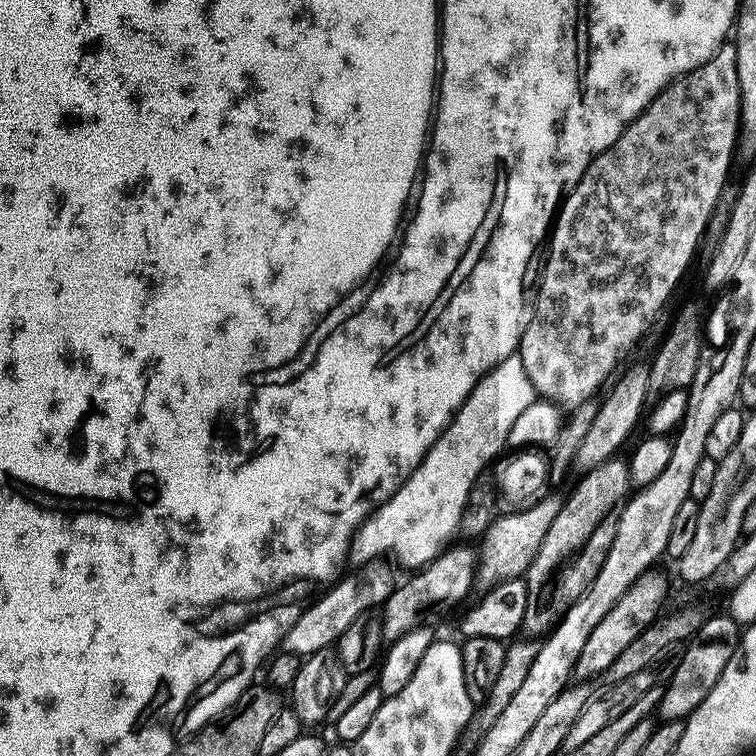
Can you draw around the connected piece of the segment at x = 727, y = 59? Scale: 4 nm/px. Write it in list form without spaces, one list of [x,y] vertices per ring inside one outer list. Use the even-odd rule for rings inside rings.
[[[732,42],[721,44],[720,49],[702,66],[690,70],[685,76],[677,76],[672,83],[667,84],[661,92],[653,98],[644,111],[624,128],[624,133],[582,174],[577,184],[571,185],[570,191],[563,197],[554,220],[554,227],[550,232],[548,261],[543,261],[542,275],[538,280],[536,299],[532,309],[532,320],[520,339],[518,355],[522,358],[533,389],[541,397],[556,402],[569,400],[572,404],[580,404],[588,400],[600,387],[603,389],[609,383],[608,375],[616,368],[616,363],[643,338],[648,327],[656,320],[656,315],[664,308],[664,303],[672,296],[676,283],[684,276],[704,231],[708,228],[708,219],[724,192],[724,183],[728,180],[728,167],[732,164],[732,151],[736,148],[736,136],[740,132],[740,87],[738,86],[738,62],[736,61],[736,45]]]

